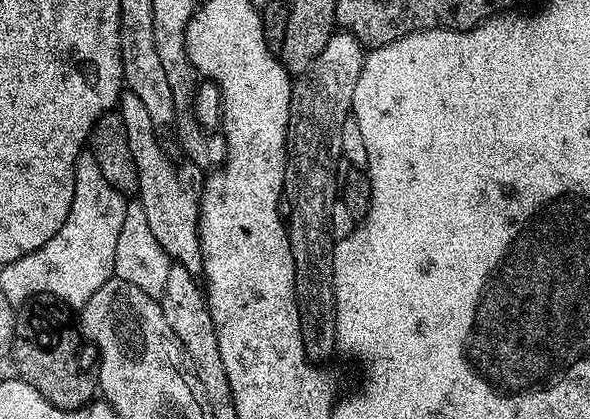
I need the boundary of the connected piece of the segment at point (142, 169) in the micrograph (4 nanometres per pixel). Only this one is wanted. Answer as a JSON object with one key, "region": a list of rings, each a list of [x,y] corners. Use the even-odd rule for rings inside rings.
{"region":[[[124,90],[117,104],[119,116],[125,121],[125,129],[129,129],[129,149],[133,153],[133,161],[137,161],[137,177],[139,189],[137,201],[145,209],[145,217],[149,220],[149,229],[153,229],[153,237],[161,241],[165,253],[172,260],[189,269],[189,273],[198,276],[203,270],[203,253],[199,249],[199,196],[205,182],[205,171],[190,162],[174,163],[171,155],[159,144],[155,136],[157,125],[145,109],[141,97],[132,91]]]}

